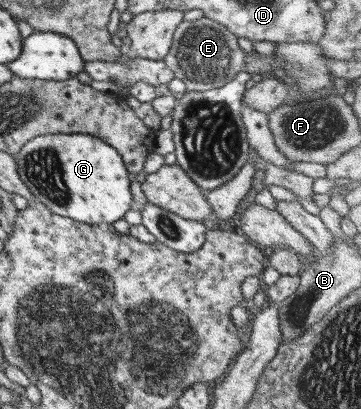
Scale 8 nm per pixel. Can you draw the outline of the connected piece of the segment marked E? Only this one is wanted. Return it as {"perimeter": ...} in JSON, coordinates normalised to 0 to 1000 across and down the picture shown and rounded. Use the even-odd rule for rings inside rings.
{"perimeter":[[[557,44],[535,51],[501,51],[476,83],[476,112],[449,149],[476,174],[482,191],[504,198],[512,222],[582,222],[618,213],[665,181],[676,161],[679,130],[657,110],[657,90],[626,66]]]}

